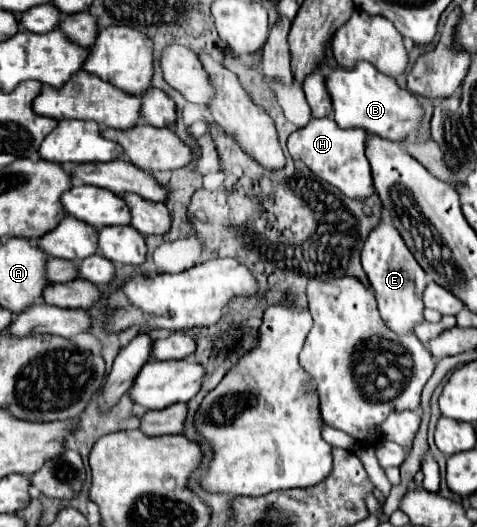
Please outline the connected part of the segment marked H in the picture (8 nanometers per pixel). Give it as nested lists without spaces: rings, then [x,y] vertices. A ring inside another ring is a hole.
[[[313,118],[305,128],[289,136],[287,148],[293,160],[303,162],[313,174],[339,188],[345,196],[349,196],[351,200],[365,200],[375,192],[371,180],[371,166],[365,156],[365,142],[367,134],[359,128],[343,130],[331,118]]]

